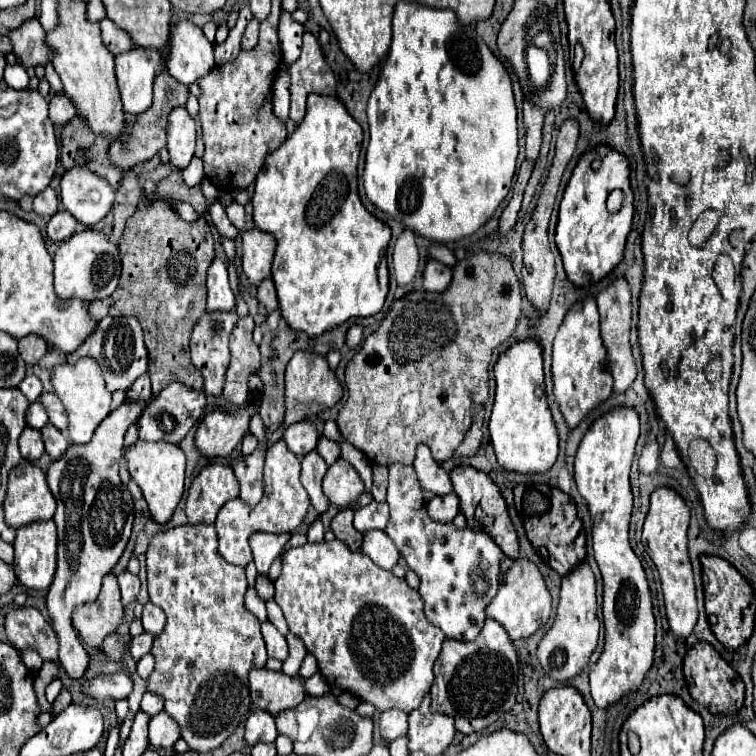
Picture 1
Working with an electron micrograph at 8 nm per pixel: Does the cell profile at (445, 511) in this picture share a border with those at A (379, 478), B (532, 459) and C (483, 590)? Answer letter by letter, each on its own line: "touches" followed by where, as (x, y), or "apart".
A: apart
B: apart
C: touches (432, 519)

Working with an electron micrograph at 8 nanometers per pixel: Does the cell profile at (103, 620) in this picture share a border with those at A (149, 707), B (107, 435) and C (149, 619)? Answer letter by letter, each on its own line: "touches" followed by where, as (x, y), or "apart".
A: apart
B: touches (89, 602)
C: apart

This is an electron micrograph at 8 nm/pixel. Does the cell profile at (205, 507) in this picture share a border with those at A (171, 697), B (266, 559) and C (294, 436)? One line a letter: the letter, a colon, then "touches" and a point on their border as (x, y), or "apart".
A: touches (200, 523)
B: apart
C: apart

